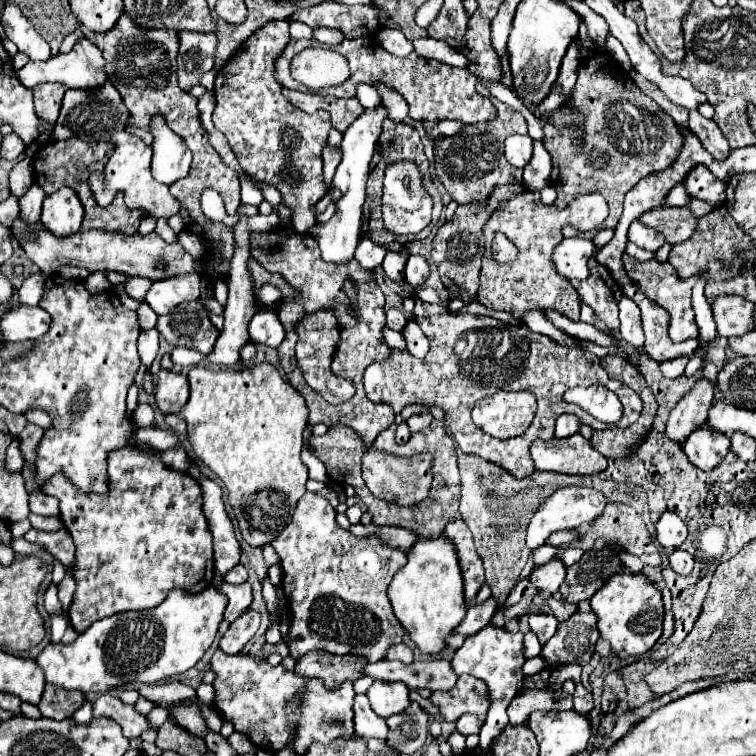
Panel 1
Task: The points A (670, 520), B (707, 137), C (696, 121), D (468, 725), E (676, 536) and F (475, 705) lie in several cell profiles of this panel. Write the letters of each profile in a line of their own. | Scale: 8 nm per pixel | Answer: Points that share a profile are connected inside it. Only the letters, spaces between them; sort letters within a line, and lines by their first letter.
A E
B C
D
F

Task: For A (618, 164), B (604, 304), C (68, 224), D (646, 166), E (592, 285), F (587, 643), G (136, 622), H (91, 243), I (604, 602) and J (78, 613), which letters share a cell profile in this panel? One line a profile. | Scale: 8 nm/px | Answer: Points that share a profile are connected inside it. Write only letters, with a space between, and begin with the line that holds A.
A D
B E
C
F
G
H
I
J

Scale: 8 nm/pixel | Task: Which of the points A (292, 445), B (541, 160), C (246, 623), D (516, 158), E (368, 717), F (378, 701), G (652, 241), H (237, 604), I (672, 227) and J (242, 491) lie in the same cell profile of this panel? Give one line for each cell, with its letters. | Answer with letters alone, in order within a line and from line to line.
A J
B
C
D
E
F
G
H
I

